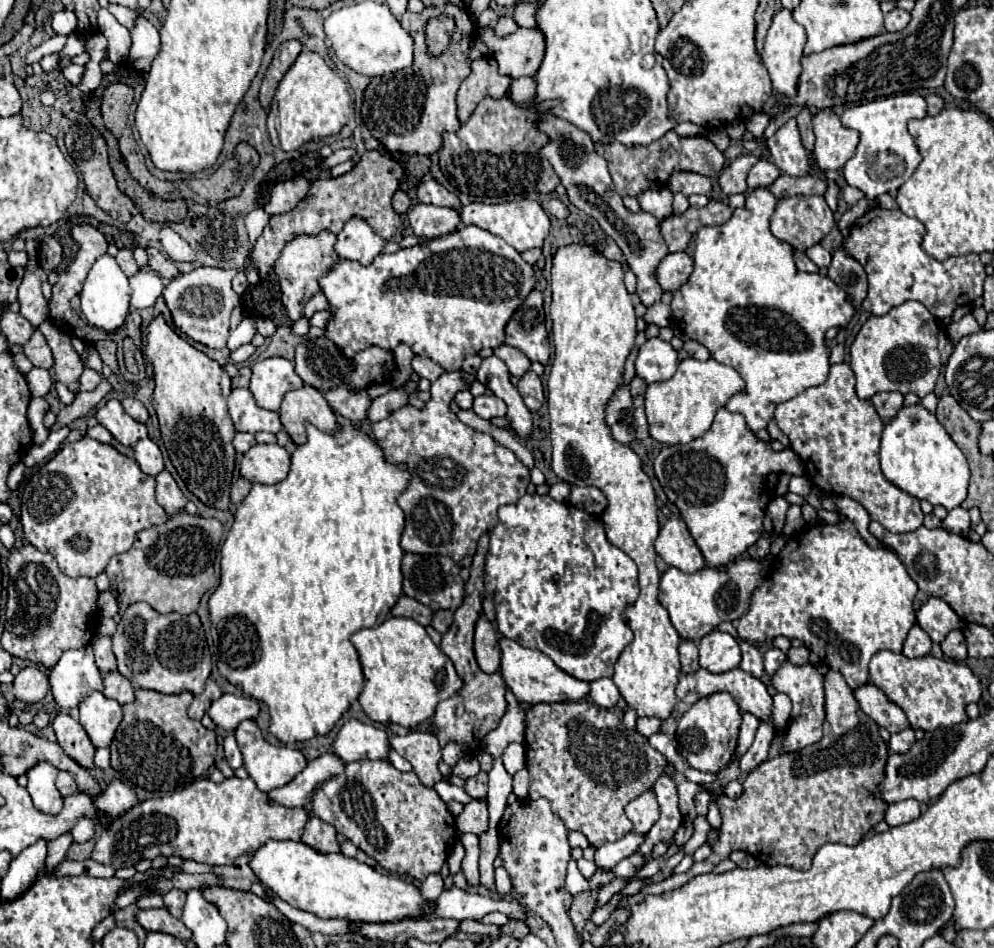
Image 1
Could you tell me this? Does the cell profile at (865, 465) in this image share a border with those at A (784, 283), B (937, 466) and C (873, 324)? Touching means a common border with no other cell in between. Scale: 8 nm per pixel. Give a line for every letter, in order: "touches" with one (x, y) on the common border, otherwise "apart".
A: touches (801, 391)
B: touches (883, 474)
C: touches (854, 382)

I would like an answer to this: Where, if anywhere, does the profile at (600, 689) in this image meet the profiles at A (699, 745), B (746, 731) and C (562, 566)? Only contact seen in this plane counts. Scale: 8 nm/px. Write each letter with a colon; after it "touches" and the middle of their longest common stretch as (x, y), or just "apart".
A: apart
B: apart
C: touches (599, 678)

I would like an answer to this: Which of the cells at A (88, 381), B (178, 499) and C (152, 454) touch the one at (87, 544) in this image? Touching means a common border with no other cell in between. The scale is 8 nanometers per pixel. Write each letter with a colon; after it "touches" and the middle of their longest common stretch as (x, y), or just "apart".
A: apart
B: touches (157, 500)
C: touches (139, 466)

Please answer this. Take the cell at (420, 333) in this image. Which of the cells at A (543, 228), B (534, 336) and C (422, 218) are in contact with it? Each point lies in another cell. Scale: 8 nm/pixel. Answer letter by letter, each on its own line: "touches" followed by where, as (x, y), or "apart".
A: touches (493, 235)
B: touches (513, 314)
C: touches (442, 235)

